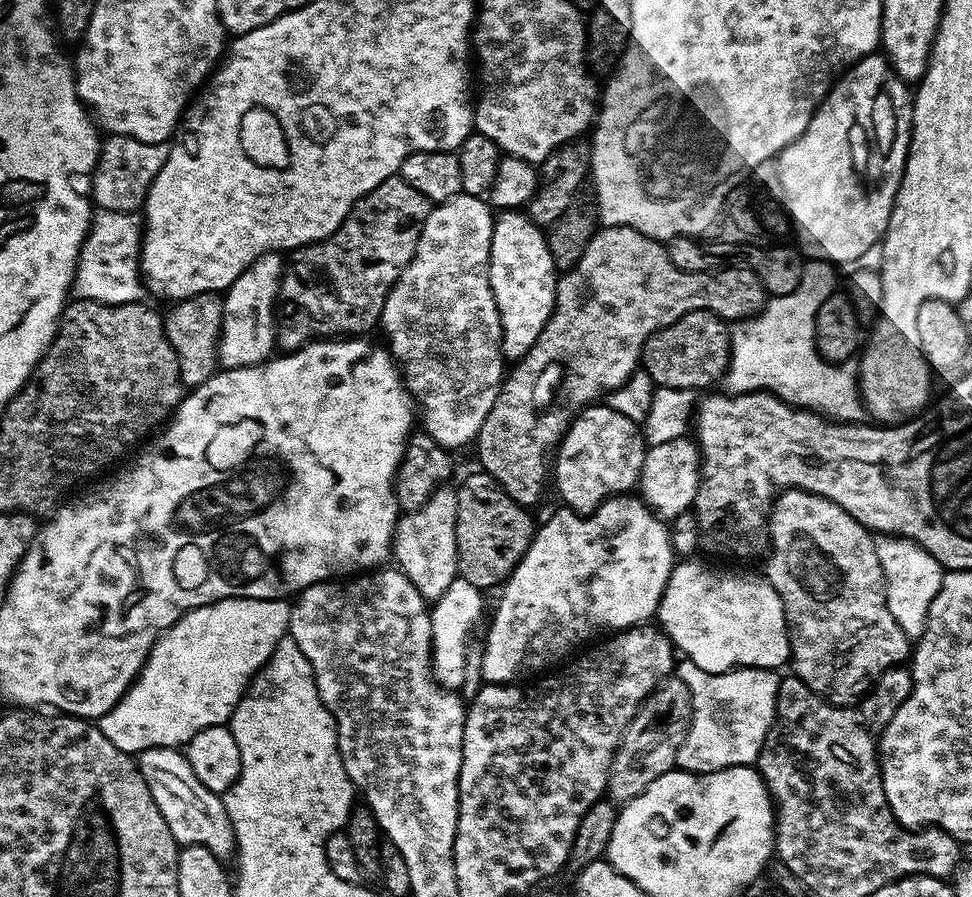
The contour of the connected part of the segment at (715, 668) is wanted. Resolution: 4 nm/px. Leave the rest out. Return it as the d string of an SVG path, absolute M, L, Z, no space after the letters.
M684 558L673 567L670 578L664 587L664 593L660 599L658 609L658 624L665 636L672 641L677 649L684 651L683 655L694 662L703 672L731 672L733 668L770 668L780 670L780 667L787 665L790 660L790 645L788 643L788 623L784 617L784 607L782 598L778 598L778 590L770 586L767 575L756 572L727 572L724 568L715 568L707 559L701 558Z

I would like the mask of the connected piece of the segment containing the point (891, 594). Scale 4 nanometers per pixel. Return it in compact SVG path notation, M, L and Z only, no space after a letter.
M881 535L876 540L876 553L884 571L884 593L890 614L894 614L894 622L902 626L909 641L915 642L926 626L928 607L930 602L934 602L934 594L938 594L945 569L940 567L940 563L926 549L901 536Z

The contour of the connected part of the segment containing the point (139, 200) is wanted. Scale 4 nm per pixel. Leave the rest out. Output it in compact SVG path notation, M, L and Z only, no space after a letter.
M109 135L101 143L100 157L92 171L92 191L90 199L97 209L118 210L119 212L139 213L144 207L154 178L158 170L166 166L169 145L138 142L138 138Z

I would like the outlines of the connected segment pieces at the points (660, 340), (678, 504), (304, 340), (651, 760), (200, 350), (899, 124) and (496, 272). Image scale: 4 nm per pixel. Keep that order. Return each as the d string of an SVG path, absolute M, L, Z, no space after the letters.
M699 308L682 314L678 322L658 330L646 341L640 355L642 372L661 388L708 388L719 381L728 370L728 359L732 353L730 328L713 312Z
M692 438L651 445L644 453L638 492L645 504L665 522L689 511L695 505L700 481L700 449Z
M400 175L386 178L359 200L348 216L325 240L315 240L297 248L287 257L284 275L280 277L280 295L276 310L276 348L296 352L314 340L325 338L360 338L380 323L390 290L402 270L416 255L418 238L430 211L430 201L418 194Z
M673 674L663 680L640 705L636 717L628 724L608 775L607 799L617 806L638 798L662 774L676 768L676 755L692 724L692 695L680 677Z
M203 292L185 300L173 303L164 316L166 338L174 346L174 354L180 367L180 381L185 389L202 386L216 375L220 359L220 327L224 317L224 301L217 293Z
M873 54L864 56L852 65L847 72L843 73L833 84L832 89L825 96L822 103L817 106L816 112L810 118L810 126L802 130L802 134L790 146L781 150L779 156L775 157L776 180L780 183L780 192L784 195L784 208L796 227L798 247L805 257L813 260L827 260L833 265L847 262L854 258L861 257L870 247L879 245L884 239L884 231L888 229L890 222L890 210L894 206L894 198L898 194L900 179L904 173L904 163L908 157L908 143L912 137L912 100L910 99L910 88L905 81L899 79L883 55Z
M504 210L493 219L488 277L502 326L500 349L504 351L505 361L518 361L530 350L530 346L534 346L534 342L538 342L538 334L542 334L542 330L554 310L558 279L556 267L550 258L547 235L542 231L541 225L534 223L523 211Z

